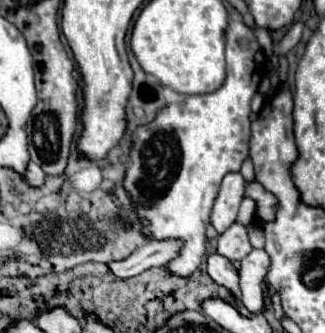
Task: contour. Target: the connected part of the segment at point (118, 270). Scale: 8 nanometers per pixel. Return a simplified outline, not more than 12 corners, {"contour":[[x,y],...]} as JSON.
{"contour":[[148,239],[108,267],[120,279],[166,265],[180,255],[182,239]]}

